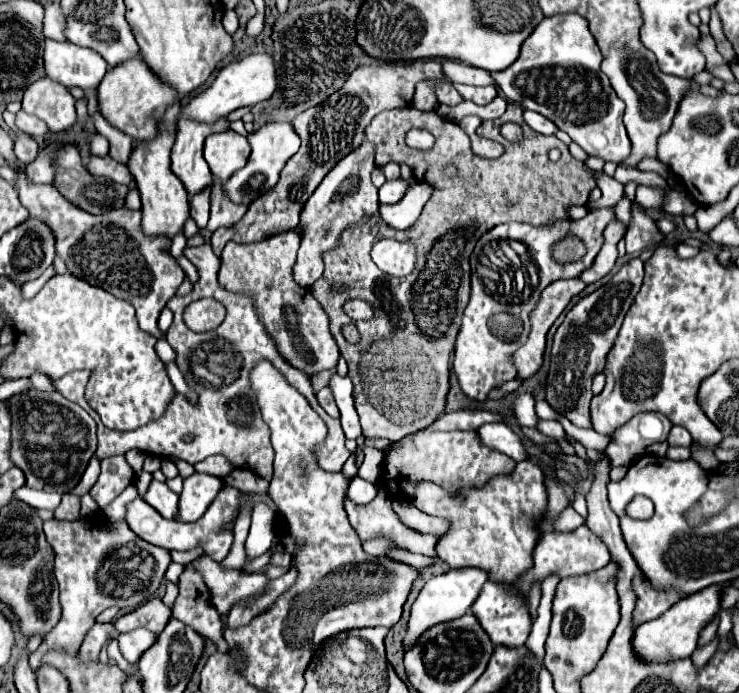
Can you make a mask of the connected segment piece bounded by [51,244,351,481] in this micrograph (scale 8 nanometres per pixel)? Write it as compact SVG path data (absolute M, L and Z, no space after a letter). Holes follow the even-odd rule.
M203 244L197 248L187 246L185 256L197 266L201 278L193 286L193 292L189 296L185 296L185 298L173 296L167 302L167 308L173 310L173 324L167 330L167 342L177 352L177 366L183 372L187 384L199 394L199 402L195 406L191 406L183 396L175 396L175 400L171 400L165 416L155 420L155 424L147 424L147 428L139 428L135 432L111 432L109 428L103 428L103 422L101 422L99 415L83 400L83 388L85 388L85 372L83 370L65 374L63 378L57 378L57 380L51 380L53 388L63 398L79 404L92 418L95 418L97 440L99 440L97 452L95 452L97 458L103 460L103 458L125 454L125 452L137 448L145 454L175 456L175 458L183 458L189 464L195 465L207 456L222 454L231 460L233 466L249 468L257 476L271 481L274 450L270 441L270 430L259 413L254 413L254 417L251 416L249 388L247 388L247 372L249 372L251 364L255 364L255 360L259 360L259 356L267 356L267 360L271 360L275 364L275 368L279 368L283 372L283 376L287 376L287 382L307 398L311 408L327 424L329 432L325 436L325 442L317 448L317 464L319 464L319 468L323 468L327 472L339 472L341 466L345 464L345 460L351 456L351 452L345 448L343 428L341 428L339 420L327 416L325 410L317 404L311 378L303 370L293 368L283 356L279 356L275 340L269 336L269 332L265 330L265 326L259 318L253 296L229 292L219 284L221 258L215 256L215 252L211 250L209 244ZM201 298L215 298L215 300L223 302L227 308L227 316L219 328L215 328L211 332L197 334L187 328L187 324L183 320L183 312L191 302L201 300ZM193 366L207 368L207 370L193 370Z

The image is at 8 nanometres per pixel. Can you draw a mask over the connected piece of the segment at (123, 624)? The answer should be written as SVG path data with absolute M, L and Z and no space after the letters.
M151 598L149 602L141 604L133 612L119 616L113 624L119 632L131 632L135 628L147 628L147 630L159 634L165 628L169 618L171 618L171 610L161 602L161 598Z

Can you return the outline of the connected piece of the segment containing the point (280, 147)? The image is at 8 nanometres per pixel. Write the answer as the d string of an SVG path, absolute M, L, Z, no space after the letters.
M269 122L263 128L259 128L257 132L247 136L249 144L251 144L251 156L249 162L245 164L245 168L237 170L227 182L225 182L225 192L227 196L231 196L233 202L241 202L241 204L251 204L257 196L261 196L263 192L271 190L277 180L279 174L285 166L285 162L299 150L301 146L301 138L295 132L291 122Z

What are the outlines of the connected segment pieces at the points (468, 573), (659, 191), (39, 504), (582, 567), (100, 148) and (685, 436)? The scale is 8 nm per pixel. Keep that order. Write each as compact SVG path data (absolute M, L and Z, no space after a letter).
M471 566L469 568L451 568L449 572L427 580L411 608L411 618L409 618L407 636L403 640L403 646L407 648L409 644L413 644L419 638L419 634L425 632L425 628L431 628L431 624L439 624L443 620L455 620L455 618L463 616L471 608L471 604L477 600L481 586L487 580L489 580L489 574L485 570L471 568Z
M637 186L637 204L643 210L659 210L663 206L665 200L665 192L663 188L655 188L655 186Z
M23 486L21 490L15 490L15 498L31 504L33 508L43 508L43 510L55 510L61 500L61 495L56 492L37 492L33 488Z
M579 526L573 532L543 532L533 550L533 566L521 574L519 582L521 586L529 584L525 588L531 588L531 584L543 584L543 580L551 574L557 574L561 580L569 576L581 576L607 566L609 560L611 558L605 544L595 540L595 536L591 536L589 528L585 526Z
M95 132L95 134L89 136L89 148L91 148L93 156L105 156L109 152L109 142L107 142L105 136Z
M673 426L673 430L669 432L669 438L667 438L669 446L685 446L685 448L691 446L691 440L693 440L691 434L683 426Z

